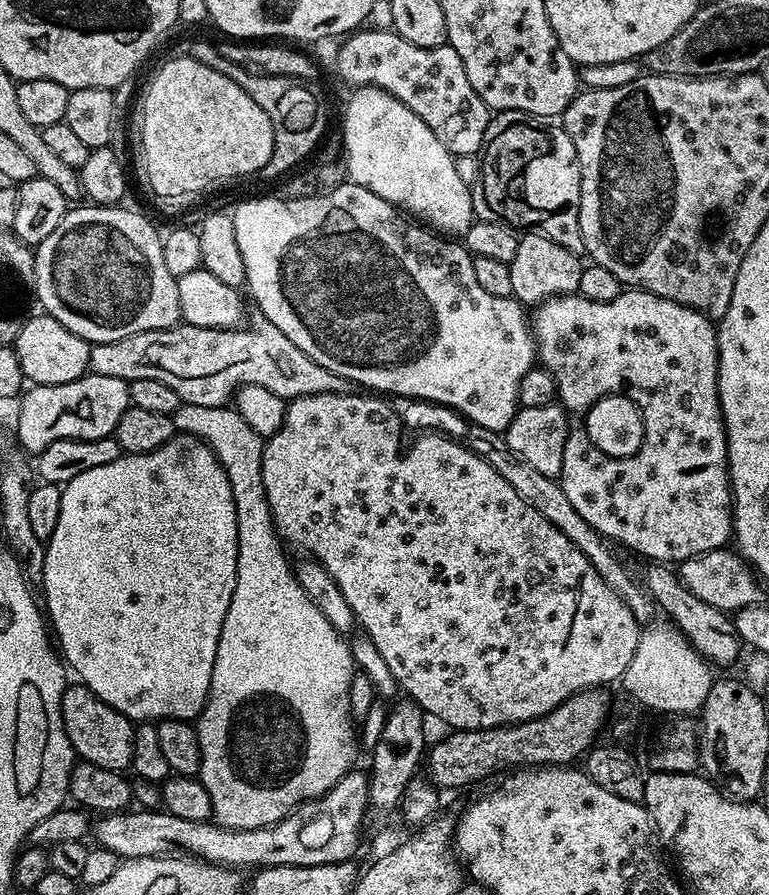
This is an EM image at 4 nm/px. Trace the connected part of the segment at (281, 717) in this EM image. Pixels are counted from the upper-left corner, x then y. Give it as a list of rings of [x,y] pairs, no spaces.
[[[184,404],[174,418],[179,425],[184,424],[189,433],[195,434],[209,448],[215,452],[224,471],[228,473],[228,480],[232,483],[232,497],[236,499],[236,517],[240,522],[240,558],[238,560],[238,570],[236,571],[236,585],[234,594],[230,602],[230,610],[226,614],[226,622],[222,626],[222,634],[218,642],[218,654],[214,662],[214,674],[212,675],[212,691],[199,713],[200,728],[208,737],[205,738],[205,748],[202,748],[202,756],[208,759],[208,764],[213,768],[215,775],[220,780],[225,776],[248,776],[248,784],[252,784],[252,792],[256,792],[256,760],[260,760],[260,796],[299,796],[302,802],[309,802],[315,796],[323,797],[331,792],[332,787],[340,780],[345,779],[349,774],[348,767],[356,760],[356,728],[351,710],[351,698],[349,692],[353,675],[357,671],[356,664],[352,661],[352,652],[348,649],[349,642],[340,634],[335,626],[328,620],[325,609],[316,605],[319,604],[313,597],[301,588],[296,580],[296,573],[293,565],[288,564],[284,557],[284,548],[280,545],[280,540],[276,537],[276,532],[272,529],[273,505],[270,503],[267,492],[264,491],[264,454],[266,451],[265,437],[255,432],[254,426],[249,422],[243,411],[235,412],[229,406],[219,406],[214,408],[200,408],[197,404]]]

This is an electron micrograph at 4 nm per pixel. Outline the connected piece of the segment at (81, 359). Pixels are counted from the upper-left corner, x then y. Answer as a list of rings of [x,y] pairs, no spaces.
[[[49,314],[29,315],[14,341],[14,351],[20,358],[20,371],[32,379],[33,385],[61,384],[85,375],[92,363],[92,347],[63,321]]]

